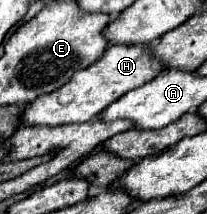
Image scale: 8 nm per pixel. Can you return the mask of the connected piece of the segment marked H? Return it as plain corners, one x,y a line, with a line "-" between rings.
108,46
98,62
78,70
64,86
56,88
54,92
42,94
30,102
20,116
20,126
62,126
88,122
108,104
150,82
156,74
160,72
156,72
156,64
148,60
148,46

